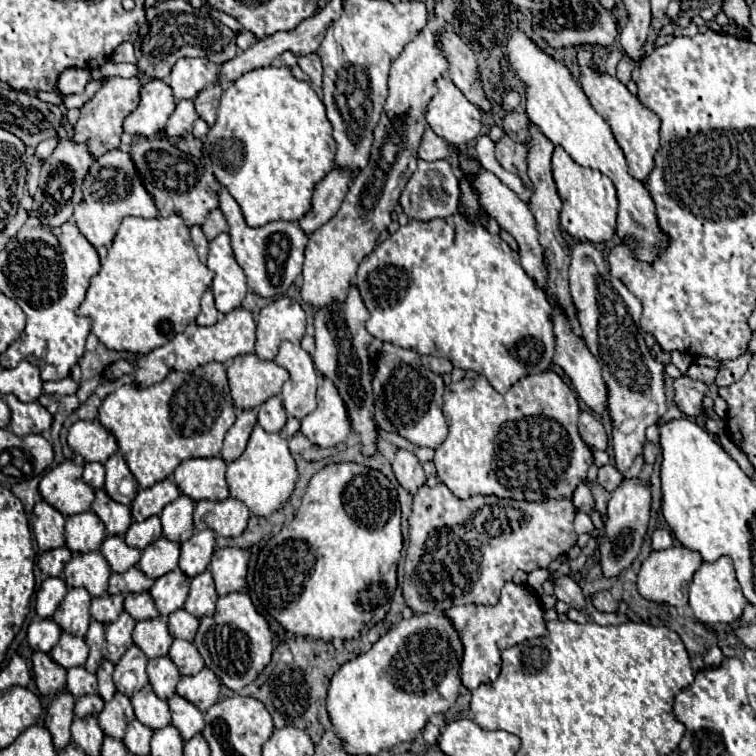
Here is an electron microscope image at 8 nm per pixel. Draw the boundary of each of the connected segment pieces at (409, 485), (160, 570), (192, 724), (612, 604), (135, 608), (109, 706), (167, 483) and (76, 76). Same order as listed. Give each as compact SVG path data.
M397 450L393 460L393 472L399 484L411 494L415 494L425 484L425 472L421 468L421 462L409 450Z
M159 538L143 550L143 556L139 560L139 570L155 580L177 568L179 552L181 552L181 548L177 542Z
M173 694L169 698L169 708L171 708L171 724L179 728L183 740L191 740L195 734L203 730L203 714L185 698L179 694Z
M603 590L603 592L597 592L593 598L591 598L593 606L599 610L599 612L615 612L617 610L617 602L613 600L611 592Z
M139 592L139 594L127 594L125 596L125 610L135 618L135 620L147 620L147 618L157 618L159 612L155 608L153 598L149 592Z
M117 692L113 696L111 702L105 704L103 712L99 714L99 724L103 728L105 734L109 736L115 736L117 740L123 738L125 730L127 730L127 724L135 718L133 714L133 706L131 706L131 700L129 696Z
M165 478L157 484L153 484L151 488L139 490L133 504L131 504L131 514L137 522L143 522L149 516L161 514L161 510L173 502L179 496L179 488L171 478Z
M67 68L59 74L57 80L57 90L63 96L69 94L83 94L85 86L89 82L89 70L81 70L81 68Z

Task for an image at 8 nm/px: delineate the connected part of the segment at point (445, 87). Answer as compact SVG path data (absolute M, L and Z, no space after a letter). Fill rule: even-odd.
M437 80L437 94L427 106L427 124L453 146L463 146L481 134L481 110L469 102L451 80Z

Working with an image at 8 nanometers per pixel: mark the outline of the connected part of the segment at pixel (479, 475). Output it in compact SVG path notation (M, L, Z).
M543 372L543 376L527 376L523 378L519 384L515 384L507 394L499 394L491 388L491 384L487 382L485 376L477 376L473 380L467 380L463 378L461 382L451 382L449 386L445 386L445 404L443 404L443 416L447 420L447 426L449 426L449 436L447 440L435 450L435 466L437 466L437 474L441 478L441 482L447 484L447 488L451 488L451 492L465 500L465 498L471 498L471 496L477 496L477 494L483 494L483 496L499 496L499 498L513 498L513 500L531 500L531 502L537 502L537 500L547 500L547 498L571 498L575 486L579 482L583 482L587 478L587 470L589 470L589 464L593 462L593 454L591 450L587 448L587 444L583 444L579 432L577 432L577 418L579 418L579 404L577 404L577 396L573 390L569 390L569 386L555 374L555 372Z

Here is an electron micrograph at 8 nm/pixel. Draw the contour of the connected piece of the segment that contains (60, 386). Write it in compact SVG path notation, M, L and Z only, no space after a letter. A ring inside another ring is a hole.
M63 378L63 380L57 380L57 382L43 382L43 392L49 394L49 396L53 396L53 394L67 396L67 394L77 392L77 384L71 378Z

